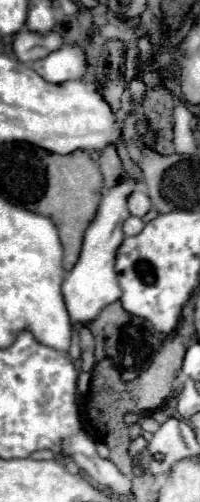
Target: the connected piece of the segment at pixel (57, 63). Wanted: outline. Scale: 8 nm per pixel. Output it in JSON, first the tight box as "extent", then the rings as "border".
{"extent":[33,44,87,84],"border":[[[65,44],[61,50],[51,52],[47,58],[33,62],[33,70],[49,84],[79,80],[87,72],[85,52],[77,46]]]}

